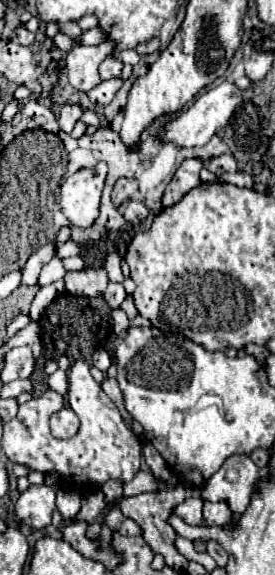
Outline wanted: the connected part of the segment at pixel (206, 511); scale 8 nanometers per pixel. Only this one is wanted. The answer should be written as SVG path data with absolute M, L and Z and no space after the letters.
M203 501L203 519L205 525L225 525L231 519L231 509L225 501Z

